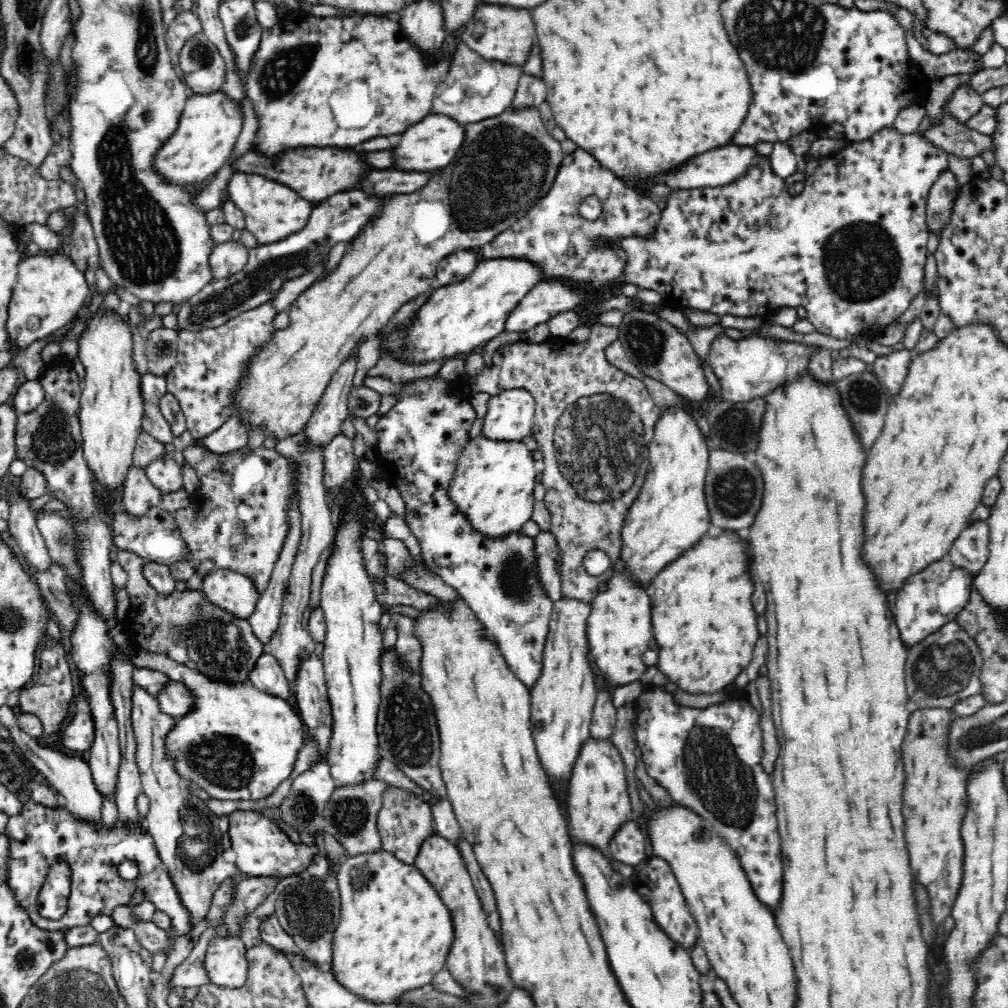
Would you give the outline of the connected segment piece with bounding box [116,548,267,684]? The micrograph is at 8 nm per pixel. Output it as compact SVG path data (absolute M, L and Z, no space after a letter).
M117 548L116 560L127 574L125 589L132 608L132 616L127 622L139 624L137 644L148 652L165 654L207 676L212 682L242 683L249 679L257 660L267 650L246 620L232 617L230 613L212 604L201 587L195 590L174 590L170 596L160 594L144 577L144 564L151 562L150 559Z

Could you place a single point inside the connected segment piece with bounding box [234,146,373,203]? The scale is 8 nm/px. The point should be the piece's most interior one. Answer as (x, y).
(316, 173)

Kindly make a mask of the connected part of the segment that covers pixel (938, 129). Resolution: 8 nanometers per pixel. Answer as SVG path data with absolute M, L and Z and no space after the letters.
M946 110L940 122L930 125L922 135L946 152L966 160L979 156L982 149L993 150L990 135L966 128Z

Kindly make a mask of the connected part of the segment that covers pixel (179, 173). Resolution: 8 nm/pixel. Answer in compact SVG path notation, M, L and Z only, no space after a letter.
M221 90L210 94L194 93L188 97L175 131L154 153L154 172L164 182L183 188L200 184L214 175L228 160L242 126L242 116L236 106Z

